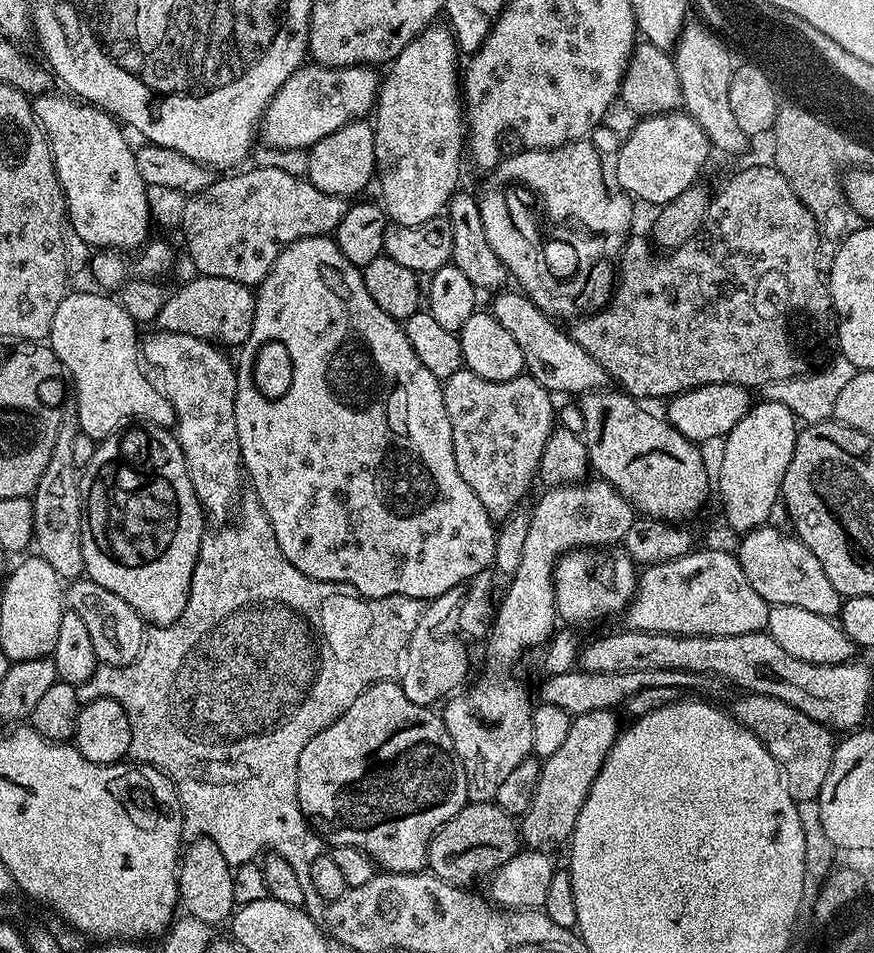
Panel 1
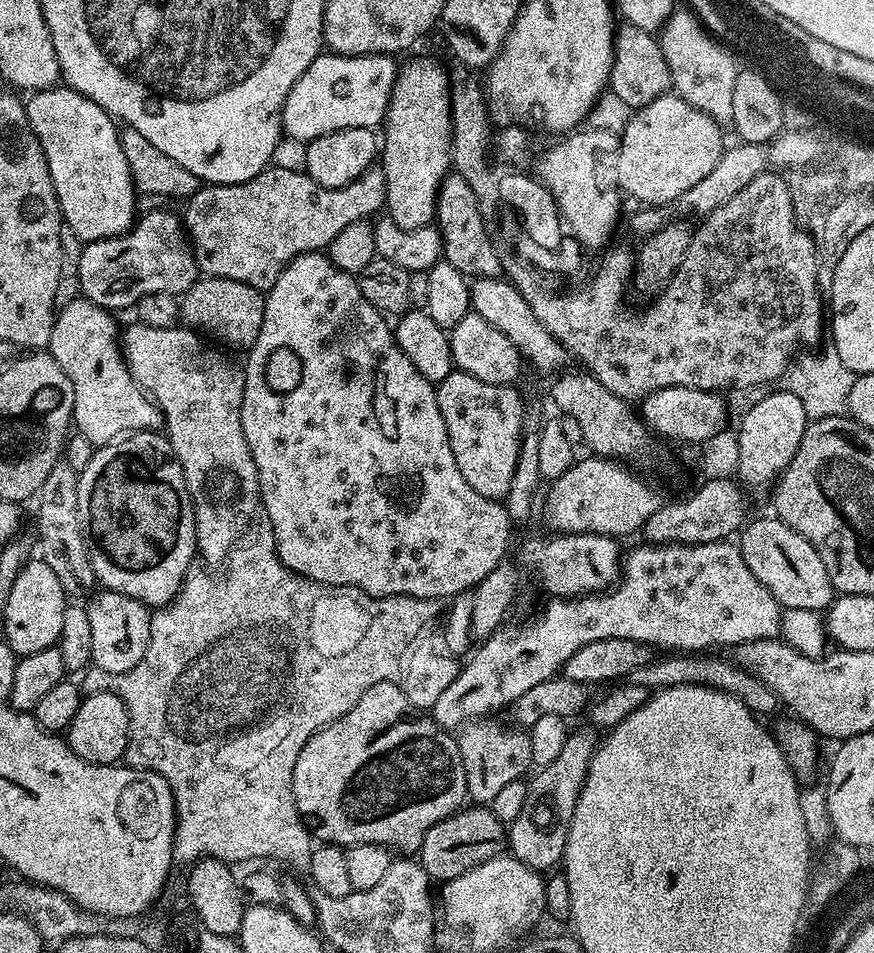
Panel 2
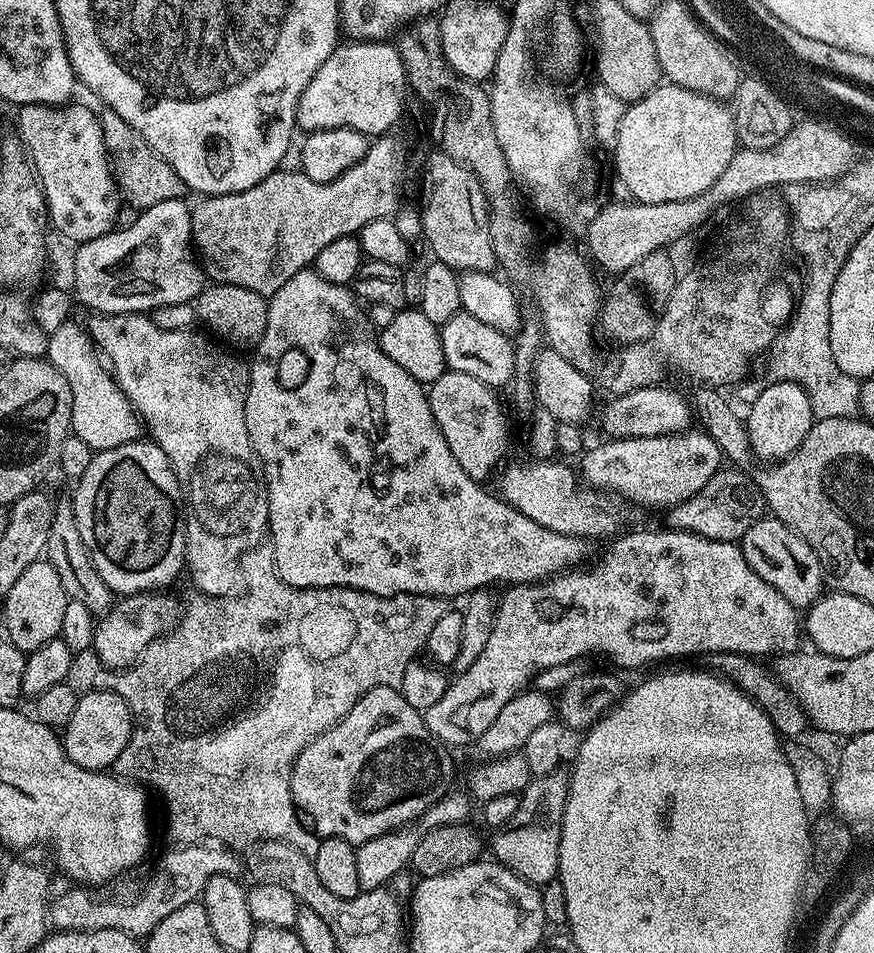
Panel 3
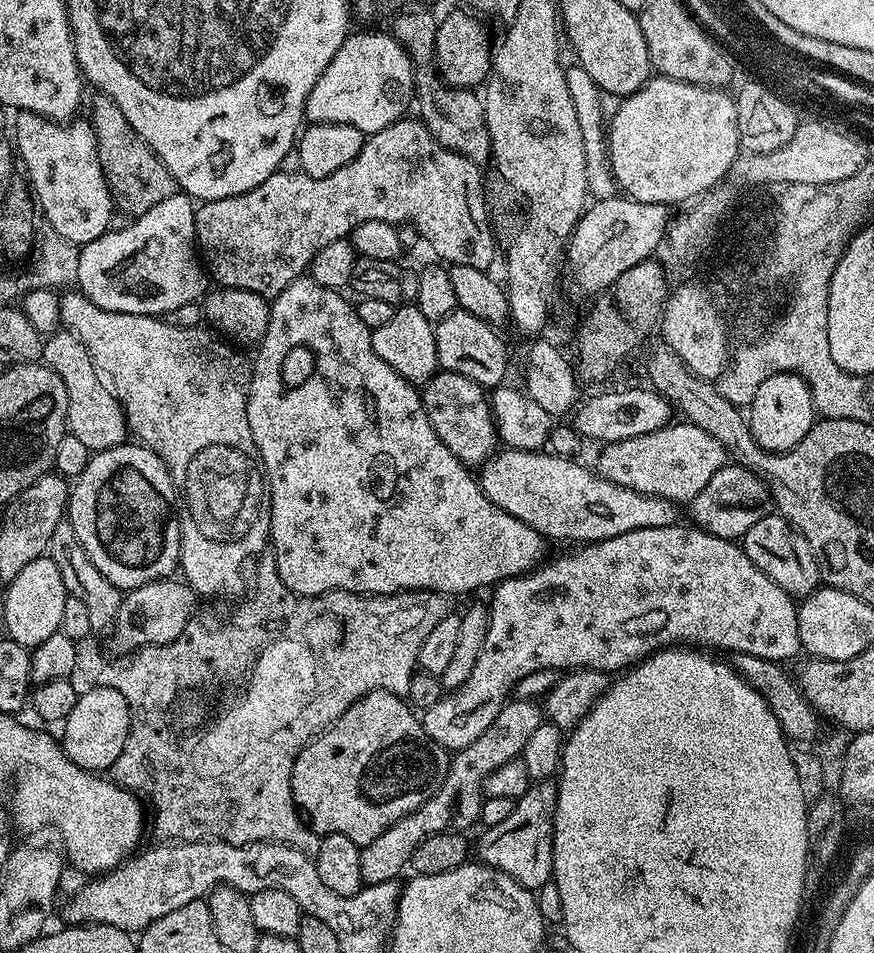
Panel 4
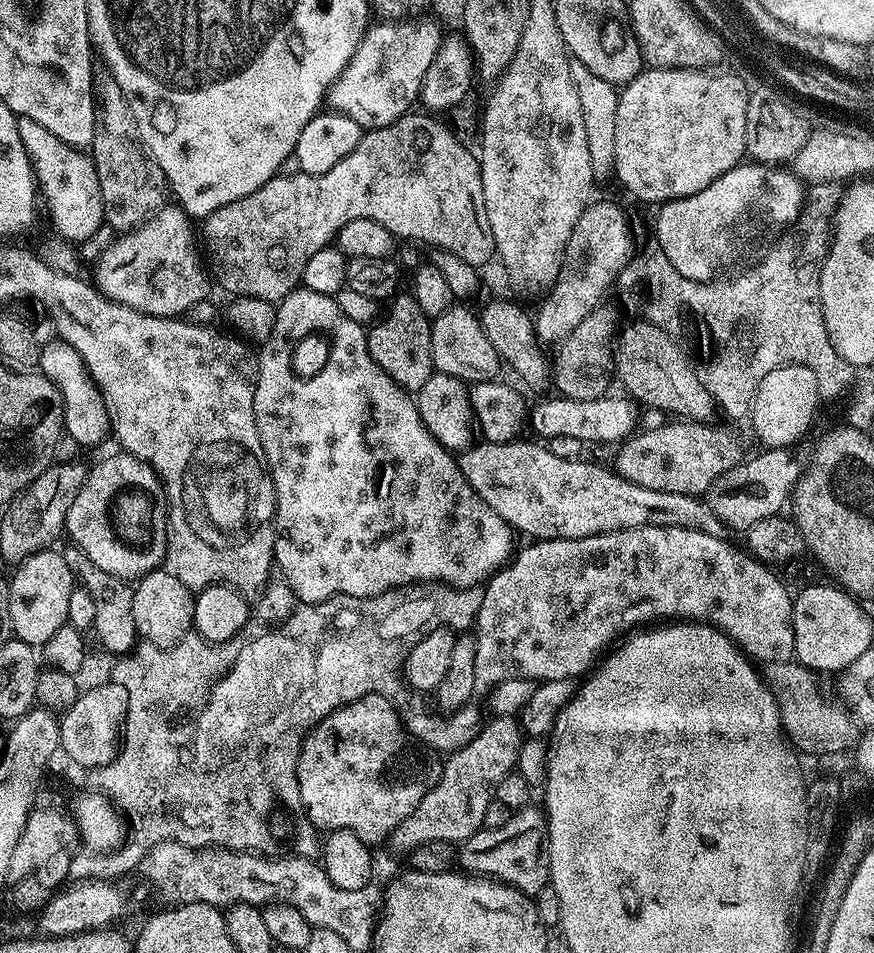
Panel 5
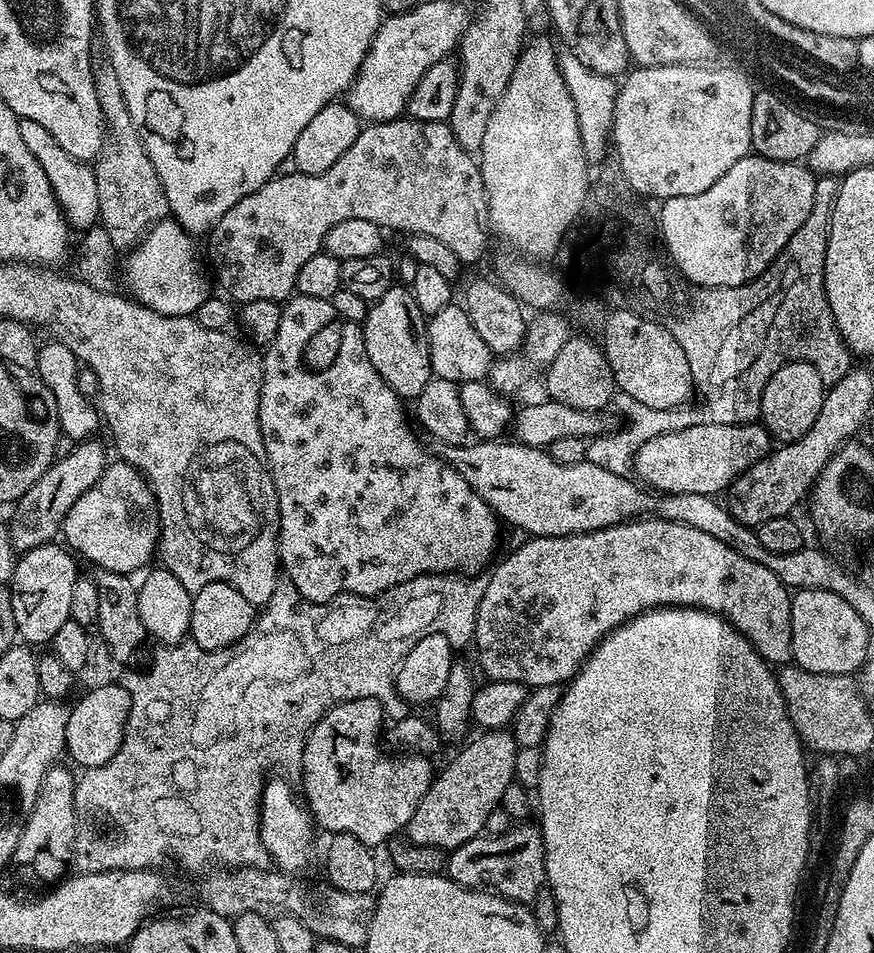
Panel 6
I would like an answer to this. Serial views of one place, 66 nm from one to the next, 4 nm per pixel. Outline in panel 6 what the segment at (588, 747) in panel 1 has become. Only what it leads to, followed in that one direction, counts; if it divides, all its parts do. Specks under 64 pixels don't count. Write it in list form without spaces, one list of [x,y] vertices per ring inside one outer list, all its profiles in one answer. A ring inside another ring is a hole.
[[[516,822],[507,832],[497,836],[481,834],[475,836],[470,842],[462,846],[451,849],[446,856],[446,875],[448,879],[456,884],[463,884],[466,888],[485,887],[484,880],[480,876],[488,879],[487,887],[495,890],[499,895],[505,896],[507,900],[516,900],[520,904],[528,904],[538,894],[540,888],[545,887],[544,878],[544,839],[539,827],[532,822]]]

